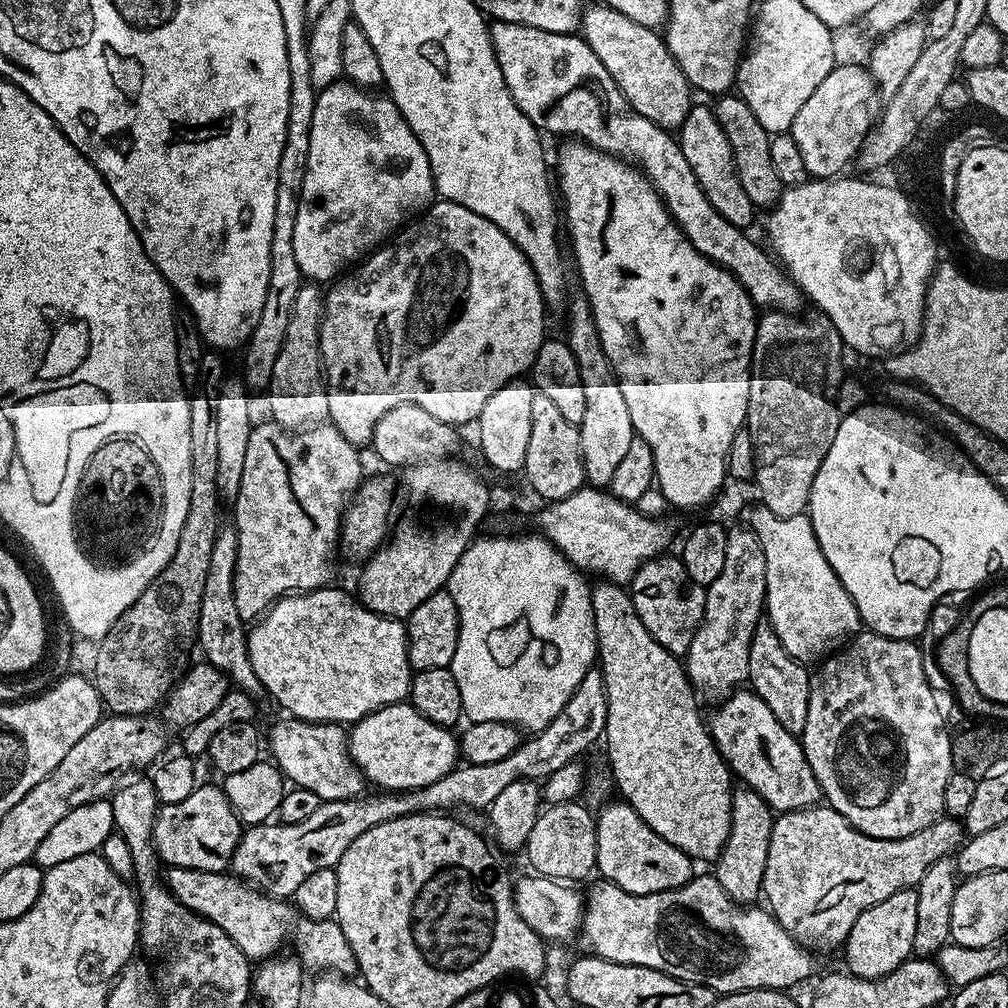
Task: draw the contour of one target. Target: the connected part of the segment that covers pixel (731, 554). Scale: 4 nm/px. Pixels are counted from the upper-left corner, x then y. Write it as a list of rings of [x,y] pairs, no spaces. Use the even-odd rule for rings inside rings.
[[[733,527],[726,538],[726,562],[722,565],[722,574],[707,585],[704,617],[686,657],[686,671],[693,688],[701,697],[709,696],[715,702],[731,696],[747,681],[750,642],[765,615],[766,558],[751,529],[737,527]]]

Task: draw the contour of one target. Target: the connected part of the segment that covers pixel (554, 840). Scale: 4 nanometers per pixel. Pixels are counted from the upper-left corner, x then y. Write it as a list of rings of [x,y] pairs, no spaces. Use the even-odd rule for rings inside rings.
[[[580,802],[570,804],[553,804],[541,811],[540,817],[534,822],[534,830],[530,830],[530,838],[526,845],[528,860],[532,863],[533,873],[548,876],[551,880],[576,882],[593,875],[596,866],[596,822],[593,813],[588,813]]]

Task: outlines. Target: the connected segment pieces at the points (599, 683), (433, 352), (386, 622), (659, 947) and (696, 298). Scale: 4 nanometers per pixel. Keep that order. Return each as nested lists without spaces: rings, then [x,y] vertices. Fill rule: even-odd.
[[[593,666],[583,676],[578,690],[558,717],[552,719],[543,731],[521,741],[514,754],[506,754],[506,758],[498,762],[486,762],[486,766],[461,763],[452,768],[450,774],[438,778],[438,782],[430,782],[430,786],[411,790],[384,790],[376,794],[380,796],[361,794],[354,800],[325,800],[303,822],[265,822],[245,827],[232,855],[231,871],[273,898],[295,897],[298,885],[310,874],[314,874],[314,870],[335,868],[342,854],[350,850],[350,842],[354,842],[354,838],[366,834],[366,830],[374,830],[374,826],[382,826],[382,822],[413,816],[415,812],[436,814],[441,810],[452,810],[448,808],[486,810],[494,798],[506,790],[506,786],[519,780],[543,781],[555,770],[579,759],[584,750],[584,740],[599,741],[603,737],[607,705],[603,671]]]
[[[437,199],[427,212],[395,233],[383,246],[375,249],[363,262],[357,263],[351,270],[345,271],[327,289],[324,298],[324,321],[320,327],[320,353],[324,359],[324,371],[328,385],[328,420],[346,438],[346,442],[357,446],[367,445],[372,439],[372,431],[388,410],[396,406],[413,404],[422,406],[429,414],[434,414],[438,422],[446,422],[453,426],[479,421],[482,406],[494,395],[494,390],[502,390],[511,380],[531,373],[532,364],[536,361],[538,350],[544,344],[544,296],[536,281],[532,263],[522,254],[506,234],[494,222],[482,218],[482,214],[474,214],[474,210],[466,210],[453,200]]]
[[[337,586],[314,588],[311,592],[289,594],[276,601],[259,620],[251,625],[248,634],[248,653],[250,662],[254,666],[254,674],[258,674],[261,689],[269,692],[282,707],[289,717],[297,720],[309,720],[311,724],[339,724],[351,726],[371,712],[377,712],[388,704],[399,704],[408,700],[408,691],[412,685],[414,670],[408,661],[408,630],[403,619],[394,616],[379,616],[366,610],[351,591],[343,592]]]
[[[693,875],[691,880],[687,880],[681,888],[675,888],[669,892],[655,892],[654,894],[630,894],[626,890],[622,890],[616,884],[611,884],[609,880],[601,879],[600,884],[596,884],[589,890],[588,896],[584,900],[584,918],[580,921],[579,939],[584,939],[584,944],[589,953],[593,956],[601,956],[604,960],[610,962],[618,962],[619,964],[637,964],[638,966],[646,966],[658,970],[667,976],[673,976],[679,980],[683,980],[685,984],[701,984],[707,988],[712,988],[718,994],[727,994],[729,992],[745,992],[751,988],[779,988],[781,990],[792,990],[799,980],[804,980],[812,972],[812,956],[803,944],[796,941],[795,936],[791,936],[787,930],[776,920],[771,911],[765,910],[760,906],[745,906],[735,904],[726,894],[726,890],[722,890],[722,886],[716,881],[715,875],[700,876]]]
[[[568,138],[563,141],[564,144],[556,152],[556,164],[554,160],[554,176],[560,179],[560,188],[558,184],[558,196],[562,201],[562,216],[568,219],[568,228],[566,224],[566,232],[572,235],[572,250],[576,254],[576,266],[580,270],[580,278],[584,286],[583,297],[588,301],[588,304],[592,308],[592,317],[596,323],[596,329],[598,330],[598,338],[602,342],[602,350],[606,354],[606,358],[612,363],[612,369],[614,374],[620,379],[620,385],[622,386],[622,398],[626,398],[626,406],[630,410],[630,422],[632,423],[632,431],[635,435],[640,436],[646,442],[646,446],[650,446],[650,450],[654,454],[654,470],[656,471],[655,483],[658,485],[660,492],[668,499],[669,505],[673,509],[676,508],[700,508],[703,504],[708,504],[716,495],[720,492],[720,487],[723,486],[724,480],[728,476],[728,451],[730,450],[730,442],[734,442],[734,434],[741,431],[745,427],[748,419],[748,399],[750,398],[750,378],[752,377],[752,351],[754,350],[754,338],[756,337],[756,321],[757,321],[757,305],[749,302],[748,292],[743,286],[740,285],[740,280],[732,273],[727,272],[721,264],[716,264],[708,256],[698,254],[698,250],[694,250],[694,246],[689,242],[682,234],[682,230],[672,220],[672,215],[668,213],[668,207],[664,205],[664,200],[658,193],[656,193],[656,187],[649,181],[648,177],[640,171],[634,164],[629,164],[627,160],[612,156],[608,152],[600,152],[596,148],[590,147],[590,145],[583,143],[575,138]],[[745,304],[744,312],[748,317],[743,320],[740,316],[732,316],[729,320],[723,320],[720,317],[720,311],[723,308],[729,308],[730,311],[736,312],[740,307]]]

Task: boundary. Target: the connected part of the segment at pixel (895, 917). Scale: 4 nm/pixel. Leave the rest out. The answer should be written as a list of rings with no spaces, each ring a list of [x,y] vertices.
[[[903,888],[890,898],[882,898],[870,910],[858,914],[858,922],[842,945],[847,971],[863,980],[877,980],[893,972],[913,955],[914,926],[918,922],[918,894],[915,888]]]

